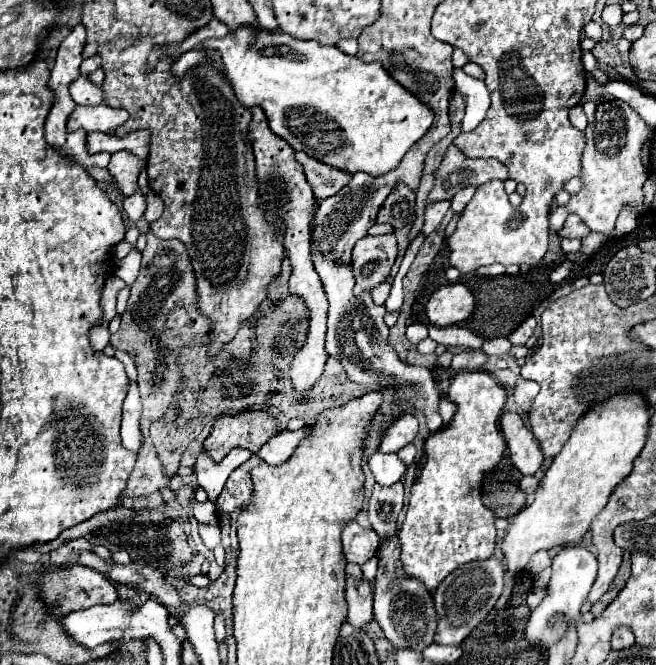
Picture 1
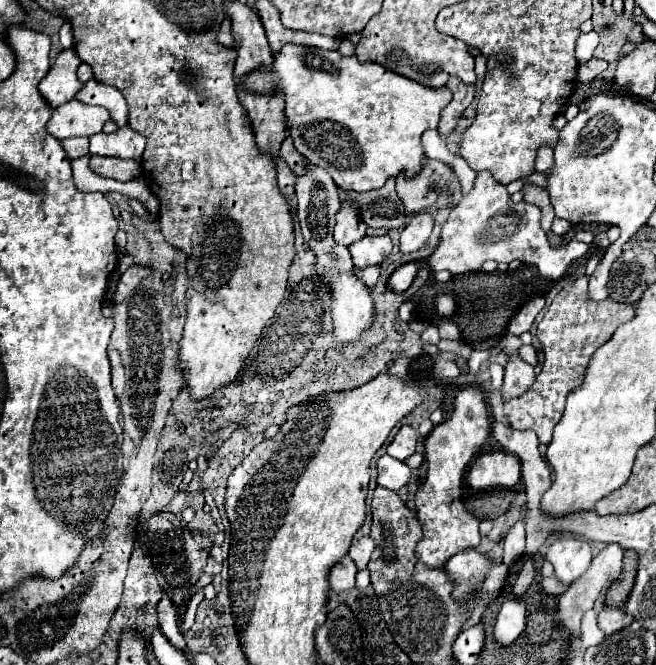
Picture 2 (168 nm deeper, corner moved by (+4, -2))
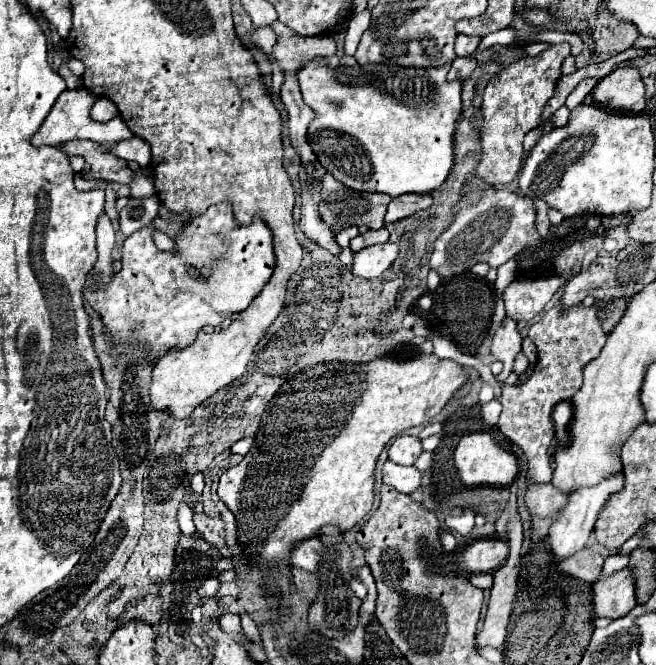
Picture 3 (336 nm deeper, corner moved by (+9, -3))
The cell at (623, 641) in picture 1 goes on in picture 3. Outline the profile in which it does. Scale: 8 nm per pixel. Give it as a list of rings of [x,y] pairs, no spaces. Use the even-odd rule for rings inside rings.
[[[627,568],[615,572],[613,576],[601,578],[593,584],[595,596],[595,614],[607,618],[621,618],[625,616],[635,604],[635,580],[631,580],[631,572]]]

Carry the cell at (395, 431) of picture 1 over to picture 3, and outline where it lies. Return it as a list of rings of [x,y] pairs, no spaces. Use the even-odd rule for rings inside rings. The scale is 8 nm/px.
[[[399,436],[393,440],[391,448],[389,448],[389,460],[395,464],[405,464],[411,466],[419,454],[423,452],[421,448],[421,440],[417,436]]]

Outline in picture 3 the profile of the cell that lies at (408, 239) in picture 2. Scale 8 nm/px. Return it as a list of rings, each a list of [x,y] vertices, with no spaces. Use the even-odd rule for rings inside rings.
[[[405,234],[403,240],[397,244],[385,242],[385,244],[375,244],[371,248],[363,248],[363,252],[353,252],[353,274],[359,278],[377,278],[385,272],[385,268],[397,258],[399,248],[409,240]]]

